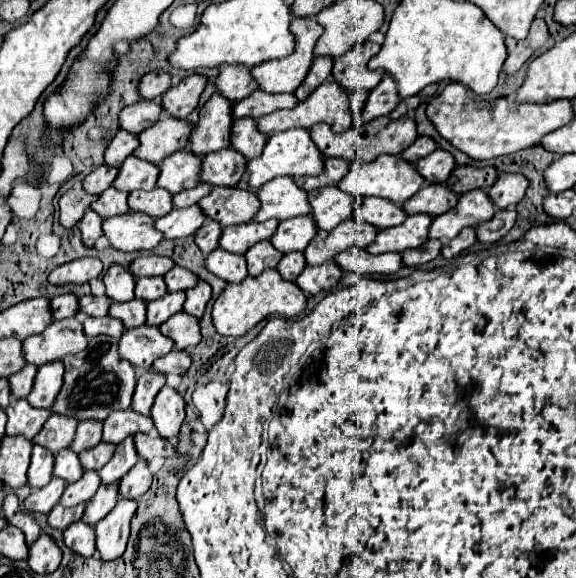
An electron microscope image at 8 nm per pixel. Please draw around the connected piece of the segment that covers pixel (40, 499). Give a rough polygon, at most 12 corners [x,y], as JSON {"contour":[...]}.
{"contour":[[51,479],[47,487],[31,491],[27,511],[49,513],[65,491],[63,479]]}

